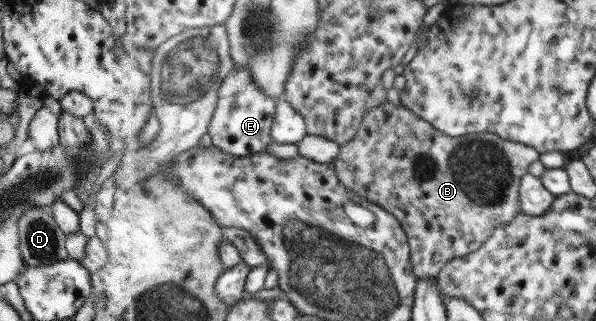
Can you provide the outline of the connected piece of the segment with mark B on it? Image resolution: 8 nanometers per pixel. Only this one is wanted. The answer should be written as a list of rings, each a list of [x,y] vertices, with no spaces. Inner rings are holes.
[[[386,100],[382,105],[370,109],[354,139],[349,141],[348,144],[341,146],[340,156],[335,163],[338,169],[339,181],[346,186],[346,189],[357,193],[360,197],[366,198],[367,201],[381,205],[386,211],[394,214],[394,217],[401,221],[401,225],[409,236],[409,244],[412,249],[413,272],[417,277],[435,279],[442,271],[442,268],[454,258],[464,257],[477,252],[493,235],[495,227],[506,225],[507,222],[514,221],[517,215],[523,213],[521,200],[522,178],[529,174],[530,165],[539,160],[541,160],[541,154],[534,146],[511,142],[490,132],[469,133],[460,137],[452,137],[450,134],[445,134],[443,131],[436,129],[426,120],[417,117],[413,110],[408,109],[403,104],[394,105],[394,103]]]

